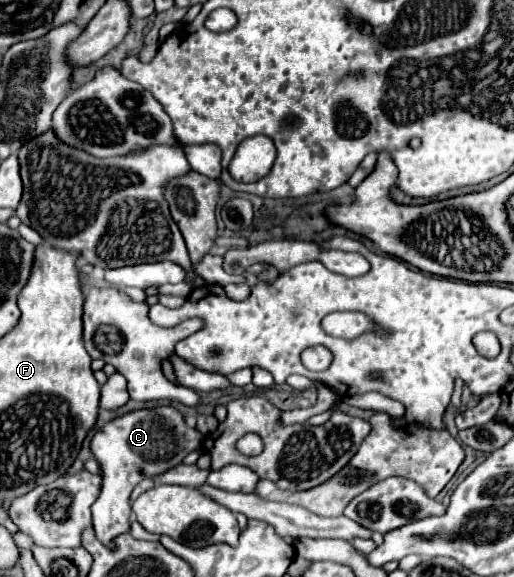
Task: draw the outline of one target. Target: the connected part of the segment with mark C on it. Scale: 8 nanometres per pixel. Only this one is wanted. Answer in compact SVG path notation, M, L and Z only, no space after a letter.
M172 407L140 409L116 417L104 425L92 439L92 453L102 469L102 493L92 505L94 533L106 547L114 549L114 539L130 531L130 493L134 485L146 477L162 473L182 463L182 459L200 447L202 433L188 427L182 415Z

